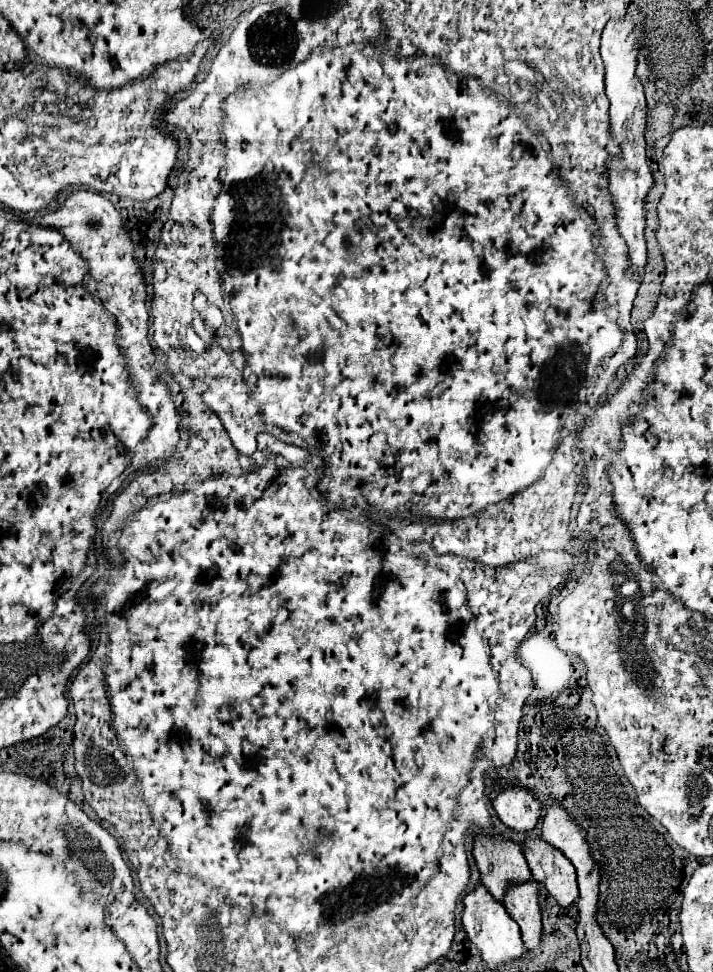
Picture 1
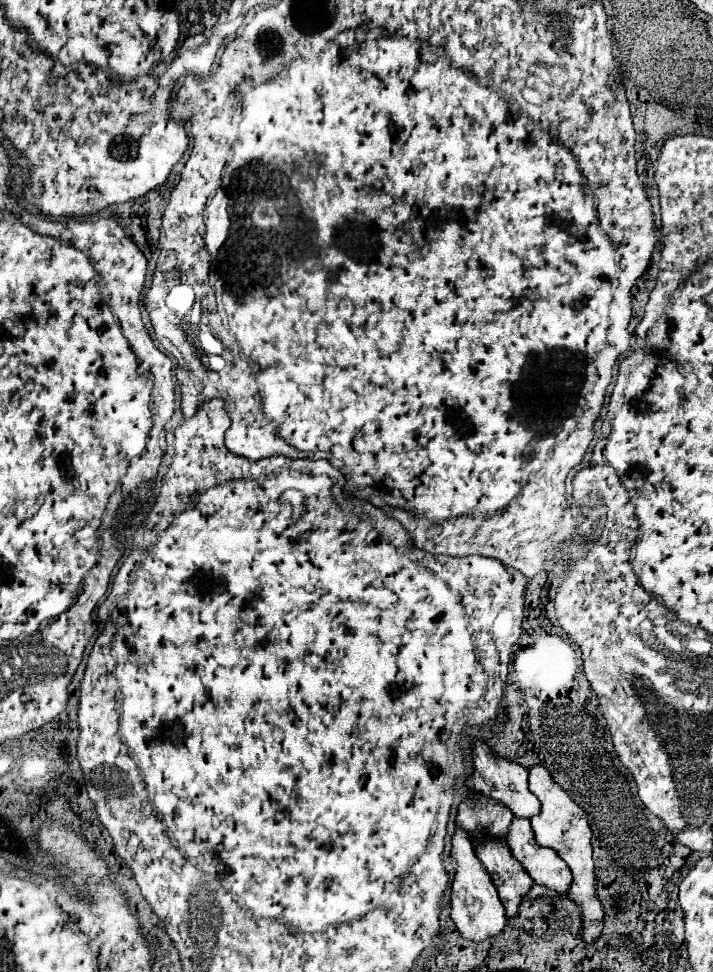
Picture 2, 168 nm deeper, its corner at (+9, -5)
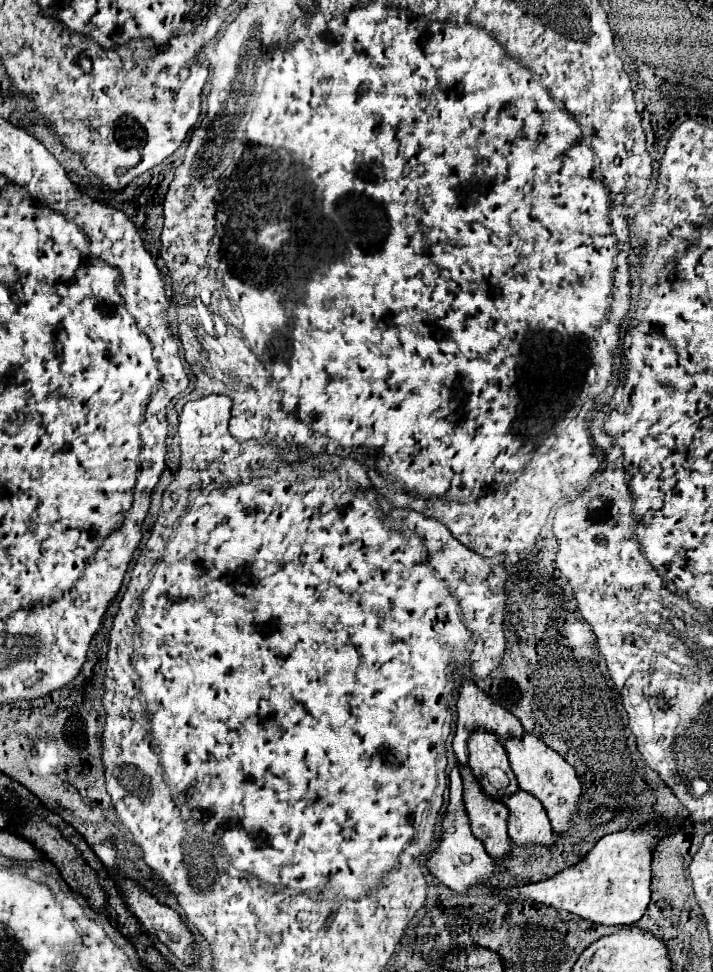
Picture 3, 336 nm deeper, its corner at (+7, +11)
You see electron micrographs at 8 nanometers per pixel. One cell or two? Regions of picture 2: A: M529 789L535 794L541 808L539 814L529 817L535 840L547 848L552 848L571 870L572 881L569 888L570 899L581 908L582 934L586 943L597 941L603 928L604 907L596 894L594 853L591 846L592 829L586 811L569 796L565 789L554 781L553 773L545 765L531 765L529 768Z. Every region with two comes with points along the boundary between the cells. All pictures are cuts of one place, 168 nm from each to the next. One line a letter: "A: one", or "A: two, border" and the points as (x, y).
A: one

